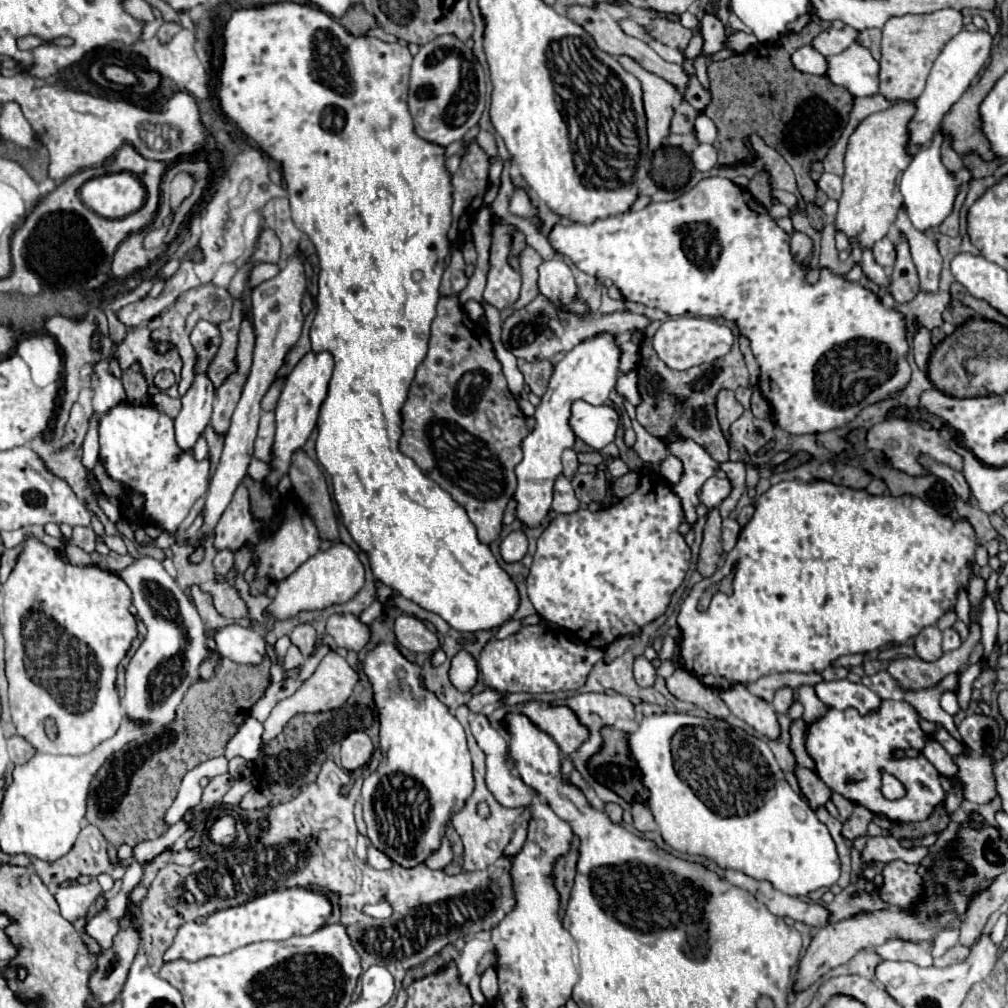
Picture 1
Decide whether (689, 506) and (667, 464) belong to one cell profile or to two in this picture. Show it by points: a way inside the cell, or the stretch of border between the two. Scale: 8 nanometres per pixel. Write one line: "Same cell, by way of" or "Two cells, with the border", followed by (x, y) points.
Two cells, with the border (668, 454), (676, 456), (683, 463), (683, 473), (681, 479), (679, 480), (679, 482), (677, 482), (677, 484), (672, 485)

